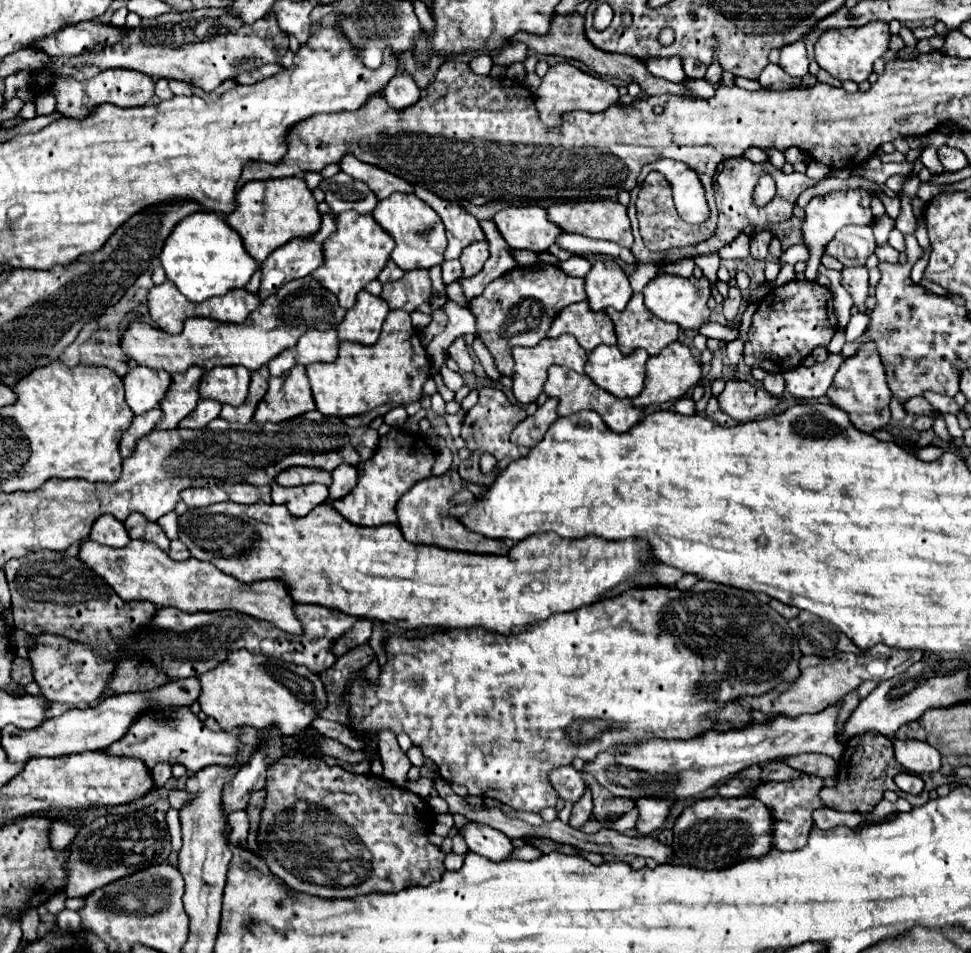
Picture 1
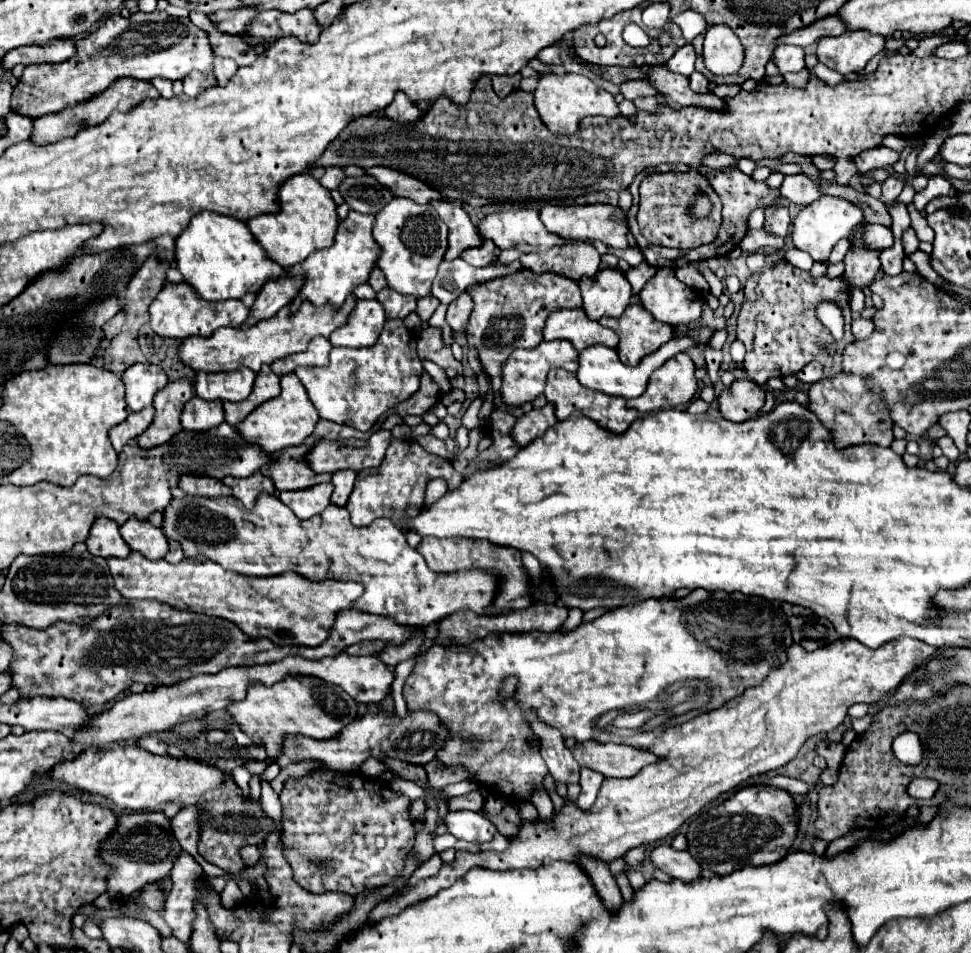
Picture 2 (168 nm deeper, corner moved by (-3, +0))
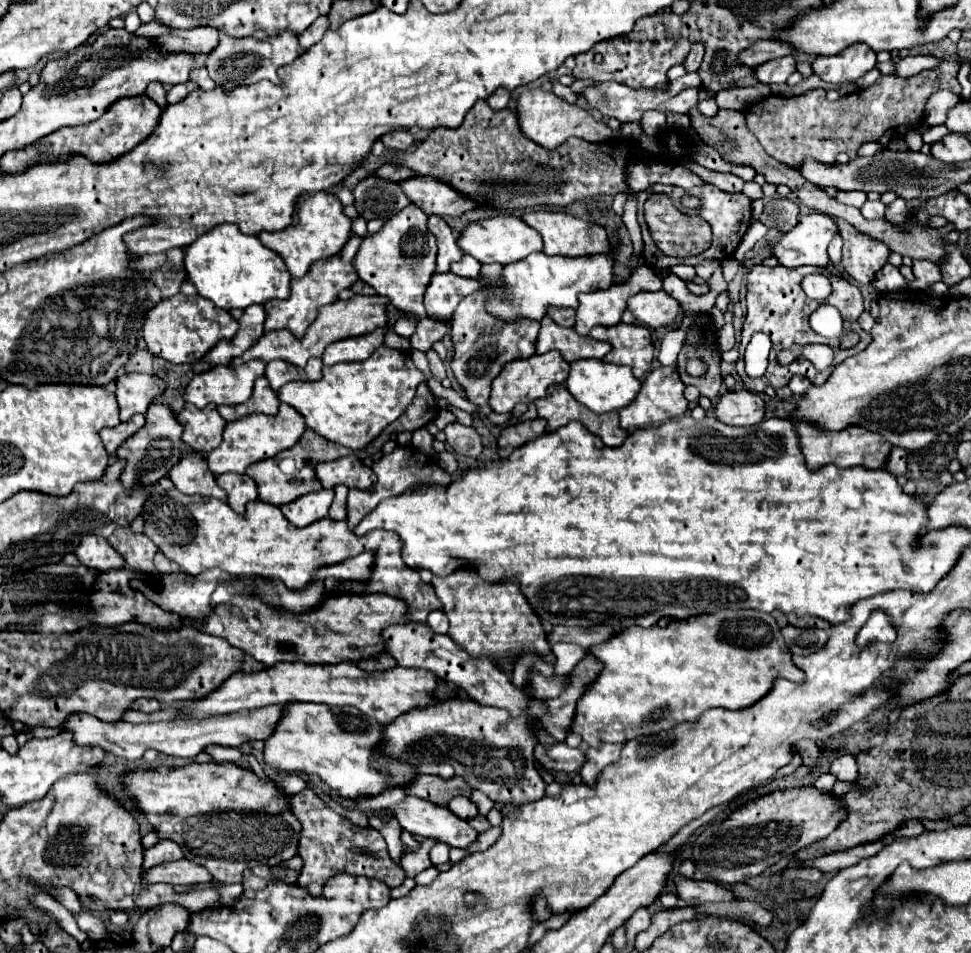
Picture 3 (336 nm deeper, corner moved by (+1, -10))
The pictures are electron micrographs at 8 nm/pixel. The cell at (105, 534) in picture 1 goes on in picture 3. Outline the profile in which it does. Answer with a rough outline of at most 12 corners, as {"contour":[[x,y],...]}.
{"contour":[[84,534],[74,554],[100,572],[124,568],[124,558],[96,534]]}

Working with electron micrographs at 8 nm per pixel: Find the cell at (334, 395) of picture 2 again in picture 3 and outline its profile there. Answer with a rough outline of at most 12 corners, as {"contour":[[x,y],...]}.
{"contour":[[382,346],[324,366],[278,398],[320,436],[358,450],[408,408],[424,380]]}

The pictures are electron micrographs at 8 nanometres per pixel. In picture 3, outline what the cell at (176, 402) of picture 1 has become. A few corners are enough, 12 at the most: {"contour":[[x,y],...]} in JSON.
{"contour":[[166,404],[120,450],[122,482],[156,484],[188,450]]}

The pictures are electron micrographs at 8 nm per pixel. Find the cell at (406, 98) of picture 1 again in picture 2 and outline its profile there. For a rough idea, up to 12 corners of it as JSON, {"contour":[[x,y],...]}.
{"contour":[[398,92],[384,110],[394,122],[416,122],[420,110]]}

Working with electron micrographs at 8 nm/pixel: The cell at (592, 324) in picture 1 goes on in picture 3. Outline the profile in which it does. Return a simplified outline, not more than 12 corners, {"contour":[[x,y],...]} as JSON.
{"contour":[[542,318],[536,354],[558,350],[568,362],[604,358],[612,346]]}

